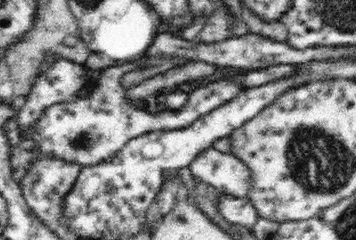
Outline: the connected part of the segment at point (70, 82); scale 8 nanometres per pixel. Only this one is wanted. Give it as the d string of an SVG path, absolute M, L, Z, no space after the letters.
M60 58L58 61L55 61L45 71L43 76L38 76L31 87L31 91L27 94L25 105L21 111L17 113L16 123L20 139L22 139L23 130L26 130L27 126L33 126L47 107L57 104L58 102L70 102L74 99L76 91L84 85L87 79L86 65L74 63L66 58Z

